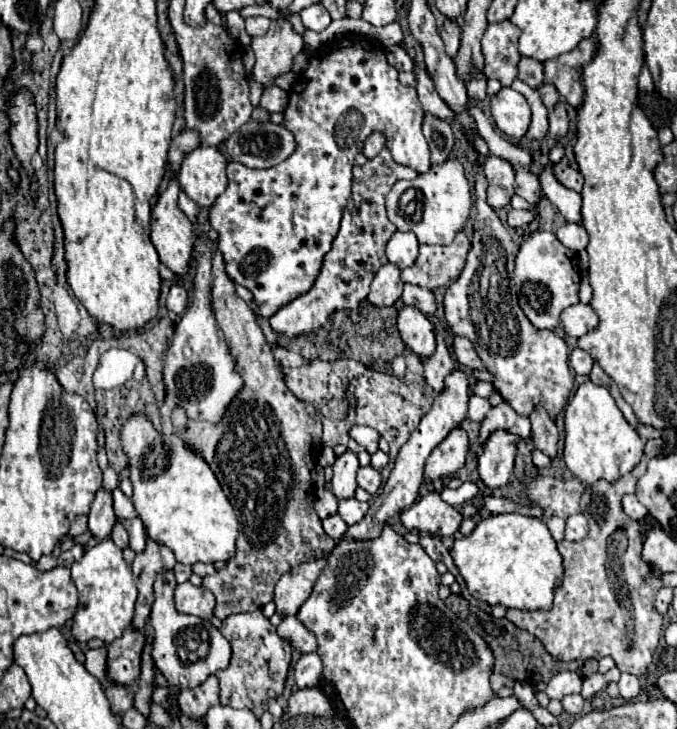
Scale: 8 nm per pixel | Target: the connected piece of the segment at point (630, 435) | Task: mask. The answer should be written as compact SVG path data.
M584 381L578 385L574 397L570 399L564 415L566 439L564 439L564 463L566 467L588 487L604 479L608 483L618 481L630 473L644 455L644 443L636 429L624 419L614 397L608 389Z

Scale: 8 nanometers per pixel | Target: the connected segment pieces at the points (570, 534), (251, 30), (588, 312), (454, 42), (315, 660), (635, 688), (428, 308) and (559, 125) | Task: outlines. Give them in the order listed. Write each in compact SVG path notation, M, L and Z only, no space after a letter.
M572 515L566 519L566 539L580 541L588 535L588 523L584 515Z
M248 17L246 19L246 31L250 37L262 37L268 31L270 19L266 17Z
M582 303L564 309L560 319L562 319L562 327L564 327L566 335L570 335L570 337L582 337L598 325L598 317L592 311L592 307L582 305Z
M446 19L444 25L442 25L440 35L442 35L442 41L446 45L446 53L450 57L456 57L456 53L460 49L460 41L462 41L462 29L460 29L460 25L454 19Z
M306 653L298 659L296 663L296 687L304 689L304 687L314 687L318 685L320 677L322 677L322 669L324 663L320 659L318 653Z
M622 673L620 681L618 681L618 687L620 687L620 695L626 701L632 701L640 693L640 681L638 681L636 675L630 675L630 673Z
M404 285L402 301L406 305L416 305L424 315L434 315L436 313L436 297L432 291L422 289L418 285Z
M558 103L556 109L552 109L548 113L548 121L550 121L550 131L548 135L552 139L562 139L566 133L568 133L568 127L570 127L570 119L568 119L568 111L566 111L566 105L564 103Z

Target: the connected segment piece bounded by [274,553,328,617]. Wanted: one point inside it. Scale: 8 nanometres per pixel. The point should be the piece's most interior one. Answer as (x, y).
(294, 587)

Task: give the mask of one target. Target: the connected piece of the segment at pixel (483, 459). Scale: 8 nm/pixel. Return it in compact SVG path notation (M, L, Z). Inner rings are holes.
M496 431L484 445L484 453L478 459L478 473L482 483L496 491L504 487L512 475L516 459L516 435Z

